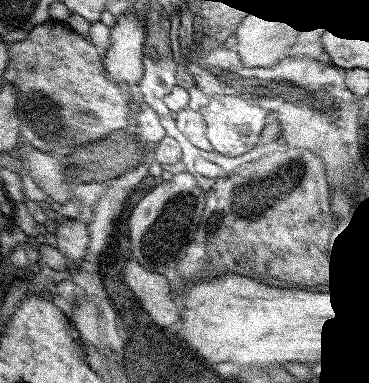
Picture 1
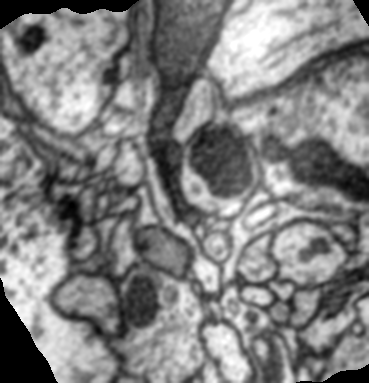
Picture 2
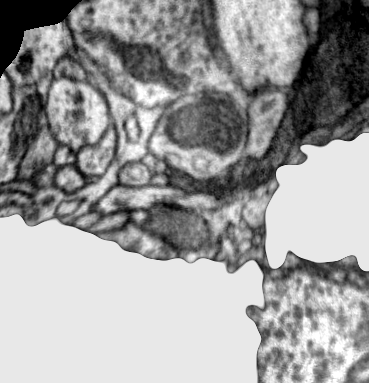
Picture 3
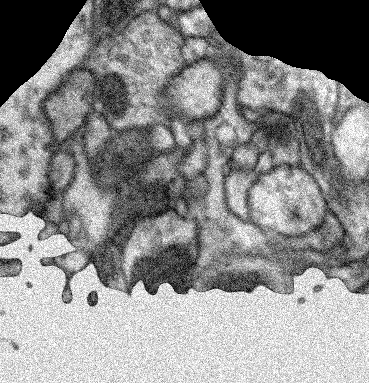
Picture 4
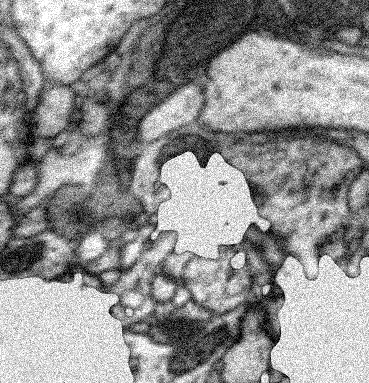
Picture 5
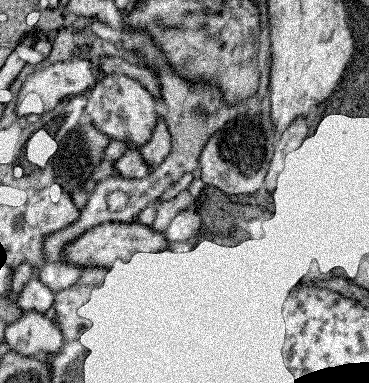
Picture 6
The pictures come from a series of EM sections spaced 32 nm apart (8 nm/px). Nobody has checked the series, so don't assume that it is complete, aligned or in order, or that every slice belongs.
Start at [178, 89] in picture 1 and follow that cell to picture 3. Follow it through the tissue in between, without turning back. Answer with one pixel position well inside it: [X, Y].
[67, 177]

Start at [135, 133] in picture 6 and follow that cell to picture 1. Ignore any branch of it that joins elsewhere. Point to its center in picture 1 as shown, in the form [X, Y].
[232, 127]

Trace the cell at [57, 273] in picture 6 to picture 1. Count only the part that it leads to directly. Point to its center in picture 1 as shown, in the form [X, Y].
[99, 34]

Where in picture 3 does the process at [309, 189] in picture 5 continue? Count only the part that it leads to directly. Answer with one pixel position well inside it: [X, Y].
[149, 37]

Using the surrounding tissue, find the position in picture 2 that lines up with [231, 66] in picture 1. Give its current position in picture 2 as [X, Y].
[345, 308]

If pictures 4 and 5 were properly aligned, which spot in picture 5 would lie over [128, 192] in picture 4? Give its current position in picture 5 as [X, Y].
[102, 198]

